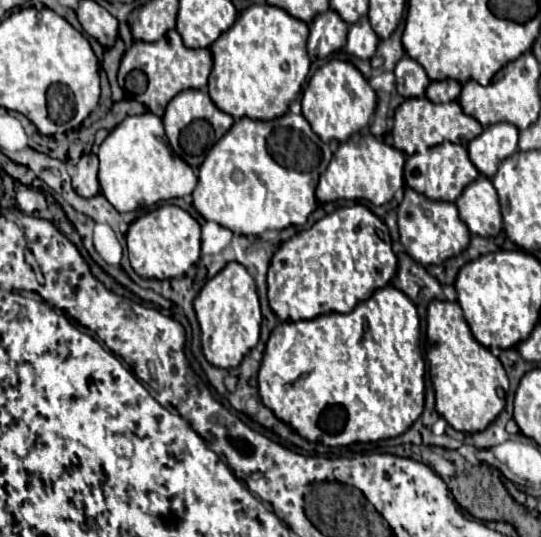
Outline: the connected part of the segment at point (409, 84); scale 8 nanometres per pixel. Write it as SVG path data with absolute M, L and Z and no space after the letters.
M404 56L396 64L394 74L398 78L398 94L404 98L422 98L430 84L430 78L426 76L424 68L410 56Z

